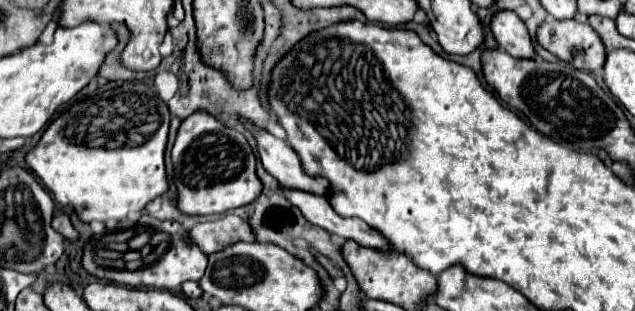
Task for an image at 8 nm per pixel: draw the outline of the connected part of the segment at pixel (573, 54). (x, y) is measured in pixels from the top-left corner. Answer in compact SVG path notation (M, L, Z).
M547 20L537 28L537 42L557 58L579 70L597 70L603 66L605 48L587 22Z

